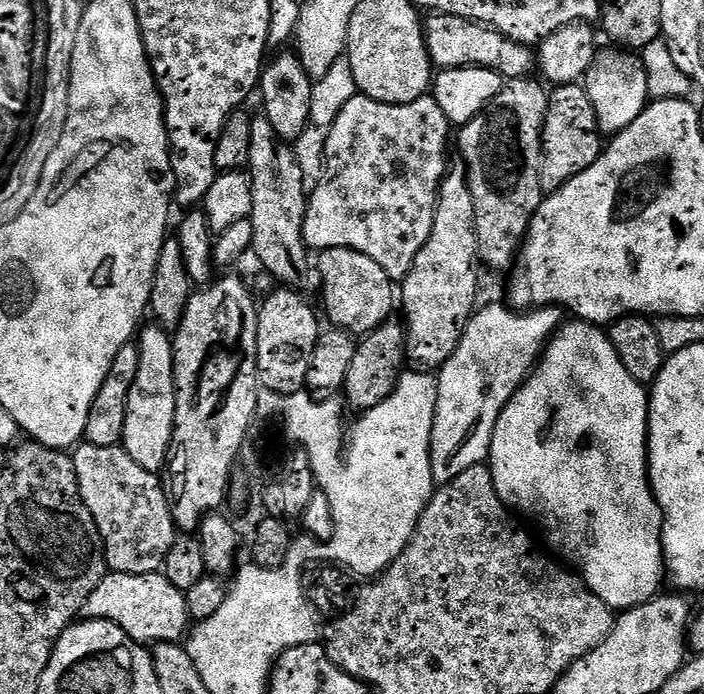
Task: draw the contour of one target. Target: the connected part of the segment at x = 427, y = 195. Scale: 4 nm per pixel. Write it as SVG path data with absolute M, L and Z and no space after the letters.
M361 94L350 98L334 120L330 138L326 138L324 173L306 200L305 245L312 250L358 250L374 258L393 282L403 281L410 266L414 266L414 258L418 258L418 250L422 250L426 238L430 238L436 195L450 167L448 131L450 125L446 114L442 114L442 106L438 106L436 97L431 94L409 105L383 104Z

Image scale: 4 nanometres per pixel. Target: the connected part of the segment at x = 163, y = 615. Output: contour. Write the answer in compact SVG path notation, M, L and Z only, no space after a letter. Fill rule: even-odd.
M109 571L84 603L83 615L89 620L109 620L137 644L174 644L185 639L190 628L185 593L180 592L160 572L126 574Z

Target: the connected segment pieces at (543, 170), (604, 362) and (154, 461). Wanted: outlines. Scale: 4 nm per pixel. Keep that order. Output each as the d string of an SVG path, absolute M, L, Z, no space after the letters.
M579 83L562 84L551 89L544 129L540 139L540 191L557 192L570 178L582 174L600 157L602 133L588 92Z
M573 319L572 324L565 323L556 335L549 339L532 375L525 380L510 402L502 410L492 435L492 451L490 467L494 478L494 490L498 490L498 498L510 510L525 512L528 516L541 516L544 528L552 532L548 536L548 544L557 552L565 565L571 566L578 573L584 585L590 589L606 606L613 610L627 610L644 604L661 591L660 583L665 583L664 567L664 515L658 506L652 485L648 482L648 397L645 385L630 378L630 370L622 366L618 358L618 350L610 342L607 331L594 324Z
M159 326L141 327L138 332L138 374L134 386L130 386L130 398L126 398L126 422L122 447L142 470L163 473L168 463L168 451L174 434L174 410L176 387L172 362L172 336Z

